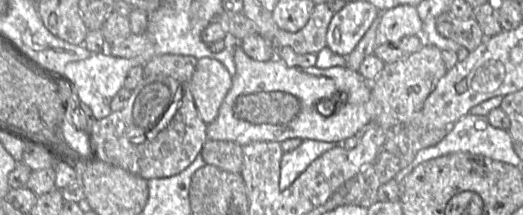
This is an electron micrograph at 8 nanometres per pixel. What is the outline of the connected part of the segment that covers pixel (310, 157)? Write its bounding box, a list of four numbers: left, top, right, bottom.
[280,139,338,189]

